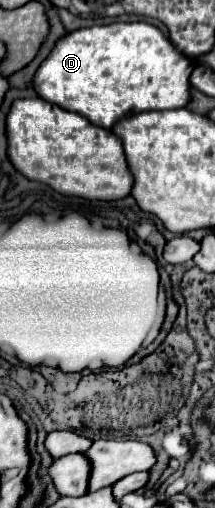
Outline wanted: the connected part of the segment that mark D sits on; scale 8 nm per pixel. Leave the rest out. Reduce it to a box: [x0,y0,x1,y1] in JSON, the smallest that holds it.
[33,23,191,129]

